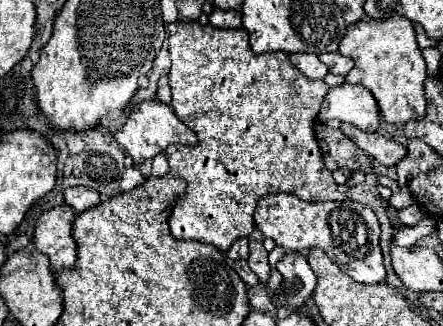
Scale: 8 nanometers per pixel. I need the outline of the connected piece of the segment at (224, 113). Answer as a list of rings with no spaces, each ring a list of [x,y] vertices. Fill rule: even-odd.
[[[177,21],[167,25],[167,33],[169,53],[173,59],[173,67],[169,71],[171,106],[175,115],[199,139],[195,147],[173,145],[165,149],[171,173],[183,177],[189,185],[185,193],[179,197],[169,217],[171,235],[175,239],[197,239],[215,245],[221,251],[227,251],[233,241],[251,235],[251,231],[255,229],[253,211],[259,199],[269,193],[285,191],[305,201],[347,199],[347,195],[339,193],[331,171],[323,165],[323,157],[313,129],[321,101],[329,91],[329,85],[325,85],[323,81],[313,81],[299,73],[299,69],[291,65],[287,53],[279,51],[255,55],[251,51],[249,35],[245,29],[217,29],[213,25],[201,27],[197,21]],[[233,149],[237,149],[239,155],[231,157],[233,165],[229,169],[229,175],[221,175],[225,173],[225,167],[229,167],[229,155],[233,155]]]

